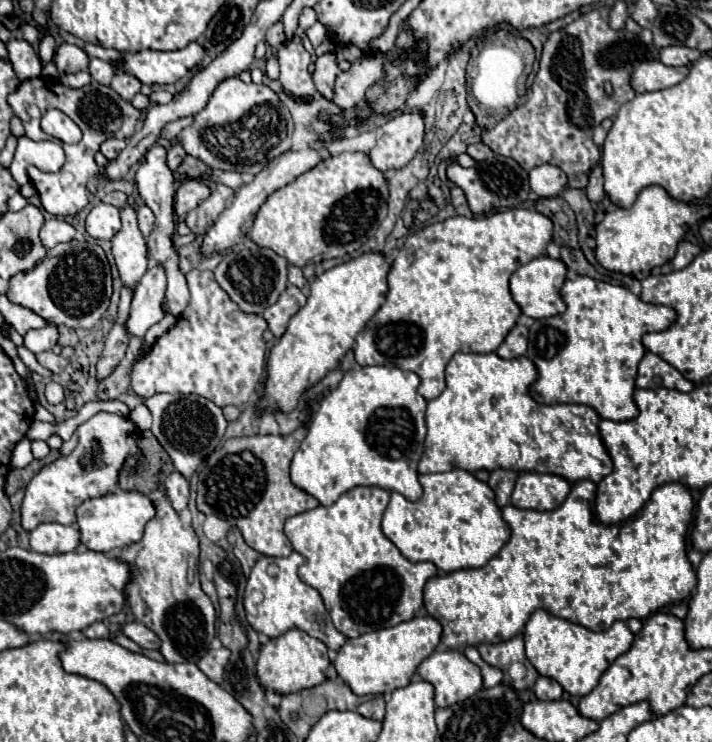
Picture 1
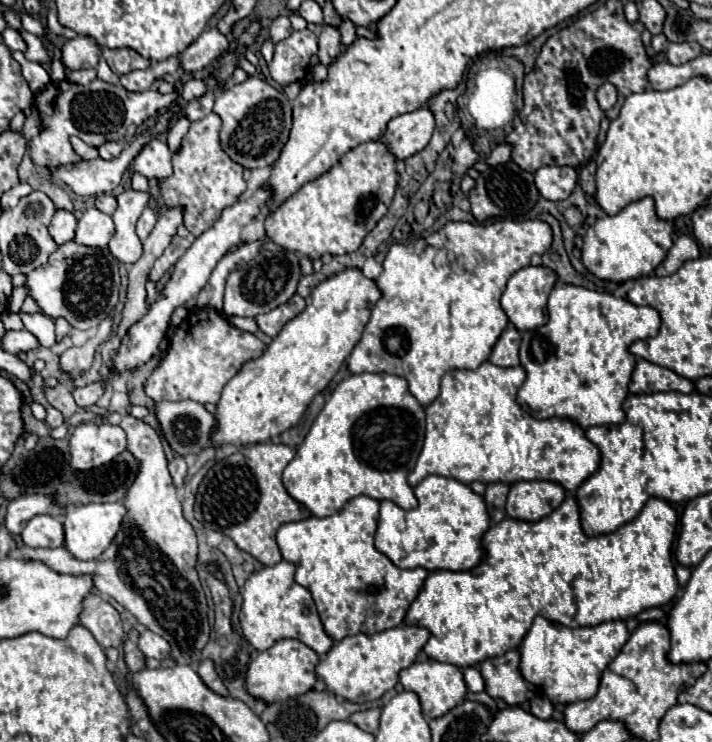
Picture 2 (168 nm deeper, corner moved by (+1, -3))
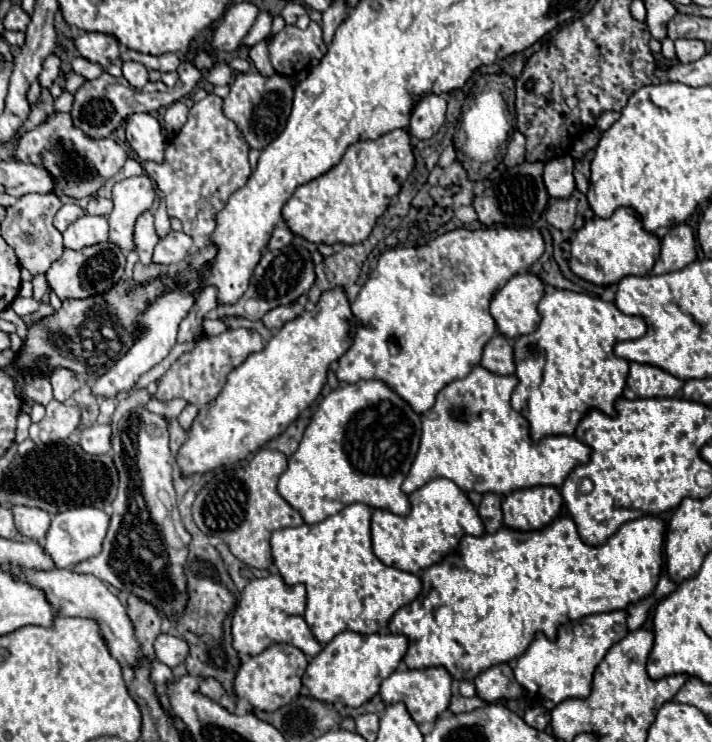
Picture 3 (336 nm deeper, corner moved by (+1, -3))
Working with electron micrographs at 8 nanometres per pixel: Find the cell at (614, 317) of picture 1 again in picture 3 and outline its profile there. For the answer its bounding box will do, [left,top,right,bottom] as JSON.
[512,290,646,440]

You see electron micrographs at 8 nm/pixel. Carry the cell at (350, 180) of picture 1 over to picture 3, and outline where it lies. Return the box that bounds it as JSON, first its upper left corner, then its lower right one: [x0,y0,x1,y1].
[282,130,414,244]

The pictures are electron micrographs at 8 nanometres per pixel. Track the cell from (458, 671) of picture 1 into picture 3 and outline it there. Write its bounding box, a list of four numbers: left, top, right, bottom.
[380,666,452,724]

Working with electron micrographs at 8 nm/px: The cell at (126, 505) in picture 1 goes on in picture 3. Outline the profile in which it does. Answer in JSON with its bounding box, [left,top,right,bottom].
[44,506,110,568]

